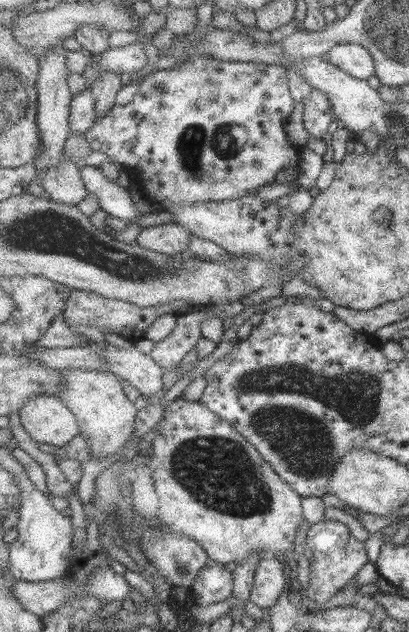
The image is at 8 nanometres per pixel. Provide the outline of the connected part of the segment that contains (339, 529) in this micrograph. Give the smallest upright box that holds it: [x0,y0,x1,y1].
[303,520,369,609]

